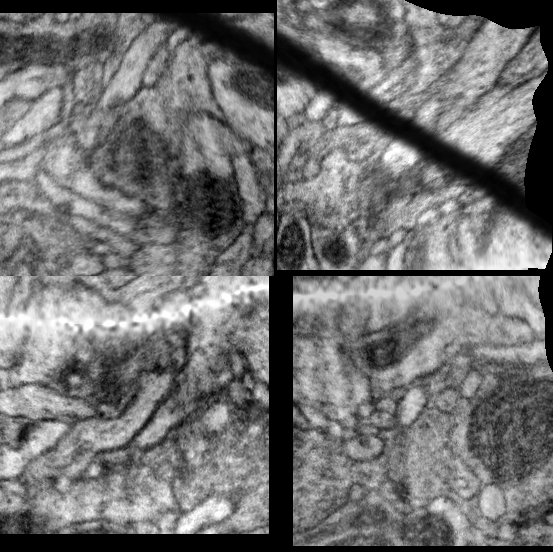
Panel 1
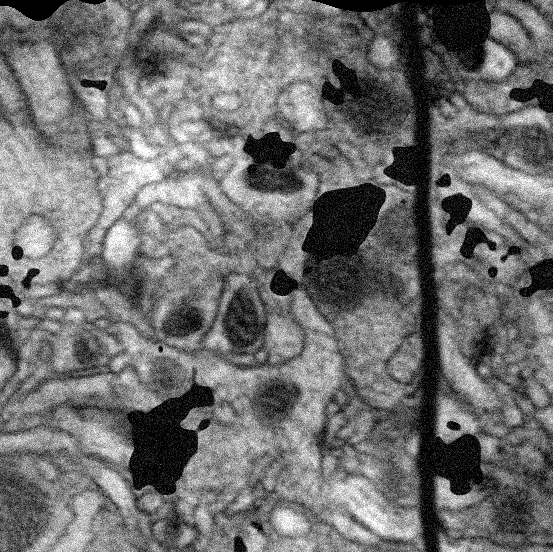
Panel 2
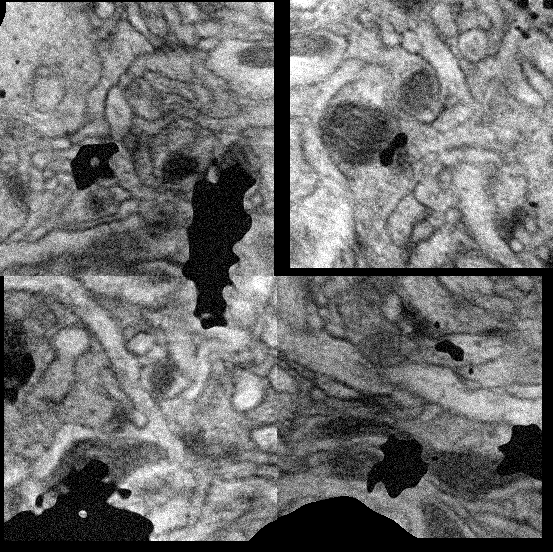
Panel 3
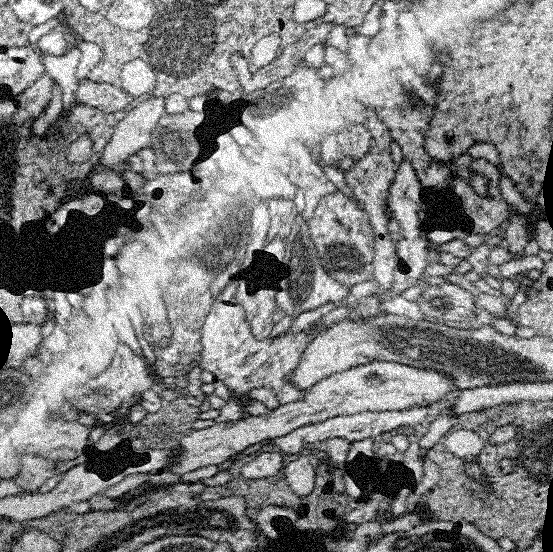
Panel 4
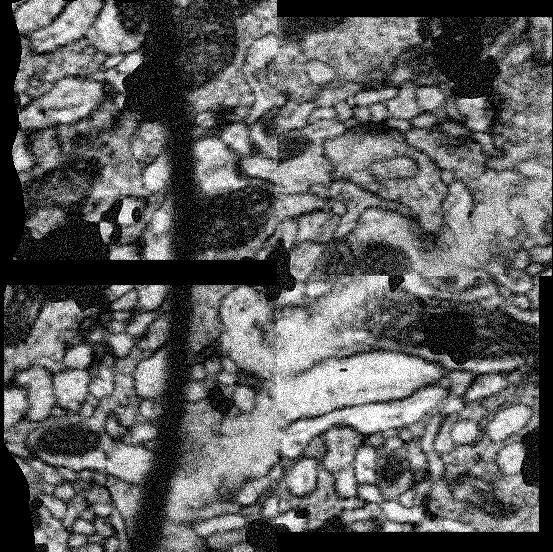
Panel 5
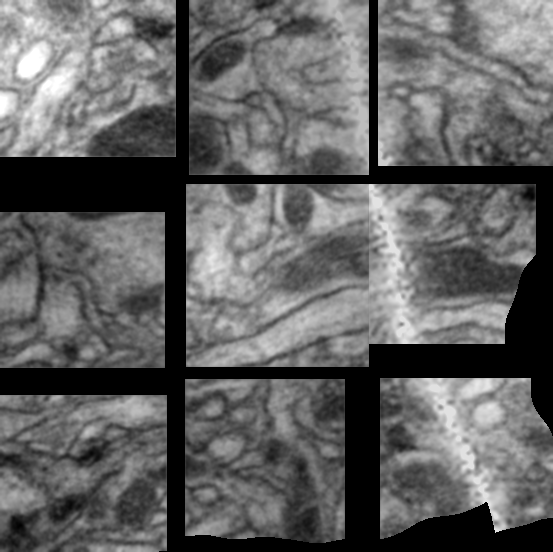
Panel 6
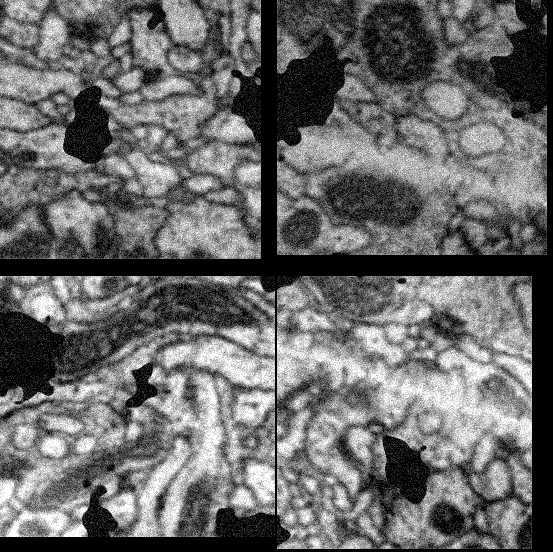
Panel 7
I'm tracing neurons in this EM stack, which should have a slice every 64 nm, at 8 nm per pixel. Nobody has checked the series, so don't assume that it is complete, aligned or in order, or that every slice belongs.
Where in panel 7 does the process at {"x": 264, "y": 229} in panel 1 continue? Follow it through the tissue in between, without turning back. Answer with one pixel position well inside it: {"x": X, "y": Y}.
{"x": 496, "y": 483}

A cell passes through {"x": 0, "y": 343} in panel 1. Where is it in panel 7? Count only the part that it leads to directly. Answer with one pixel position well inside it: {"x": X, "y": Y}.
{"x": 188, "y": 25}

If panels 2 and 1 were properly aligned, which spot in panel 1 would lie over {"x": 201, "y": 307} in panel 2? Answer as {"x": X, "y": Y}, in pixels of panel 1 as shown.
{"x": 322, "y": 235}

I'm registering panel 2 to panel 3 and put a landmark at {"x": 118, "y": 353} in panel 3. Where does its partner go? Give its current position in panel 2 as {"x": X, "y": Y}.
{"x": 130, "y": 511}

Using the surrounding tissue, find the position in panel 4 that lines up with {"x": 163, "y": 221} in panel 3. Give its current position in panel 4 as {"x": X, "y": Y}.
{"x": 372, "y": 324}

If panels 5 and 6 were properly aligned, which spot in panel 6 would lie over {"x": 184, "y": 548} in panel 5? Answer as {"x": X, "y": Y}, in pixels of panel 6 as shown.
{"x": 117, "y": 460}

